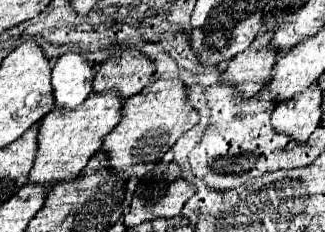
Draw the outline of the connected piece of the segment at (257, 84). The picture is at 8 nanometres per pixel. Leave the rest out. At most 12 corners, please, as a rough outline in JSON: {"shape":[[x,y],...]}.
{"shape":[[258,34],[228,62],[224,78],[254,96],[270,82],[280,54]]}

